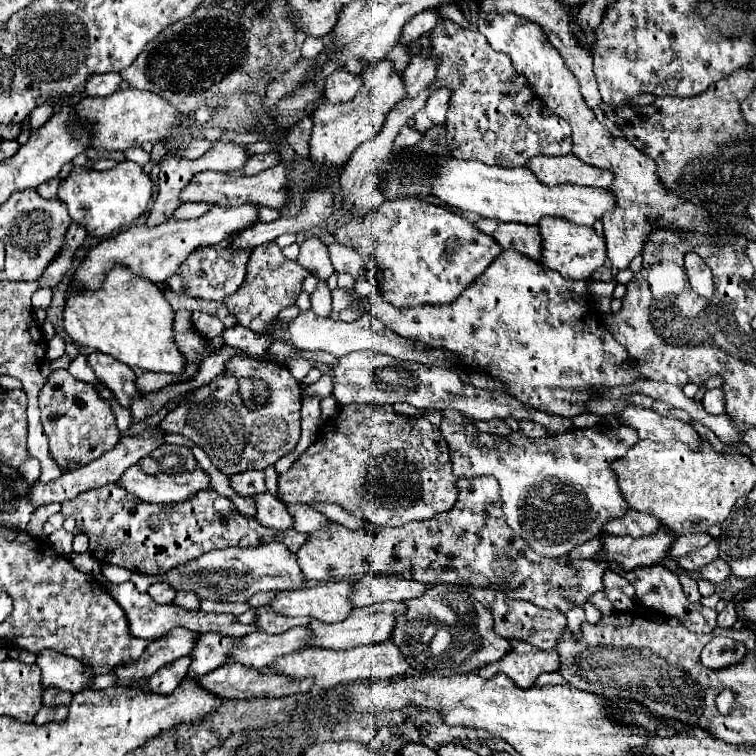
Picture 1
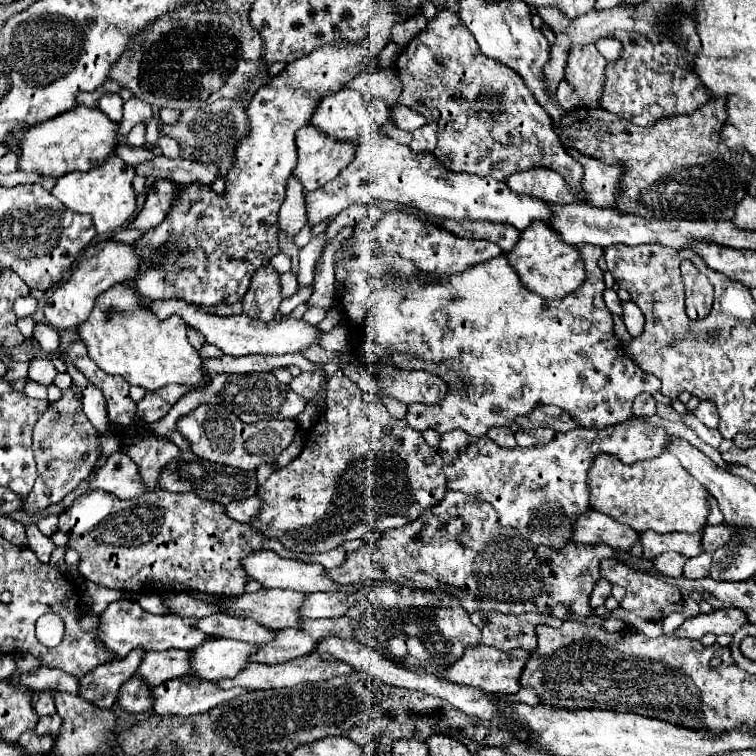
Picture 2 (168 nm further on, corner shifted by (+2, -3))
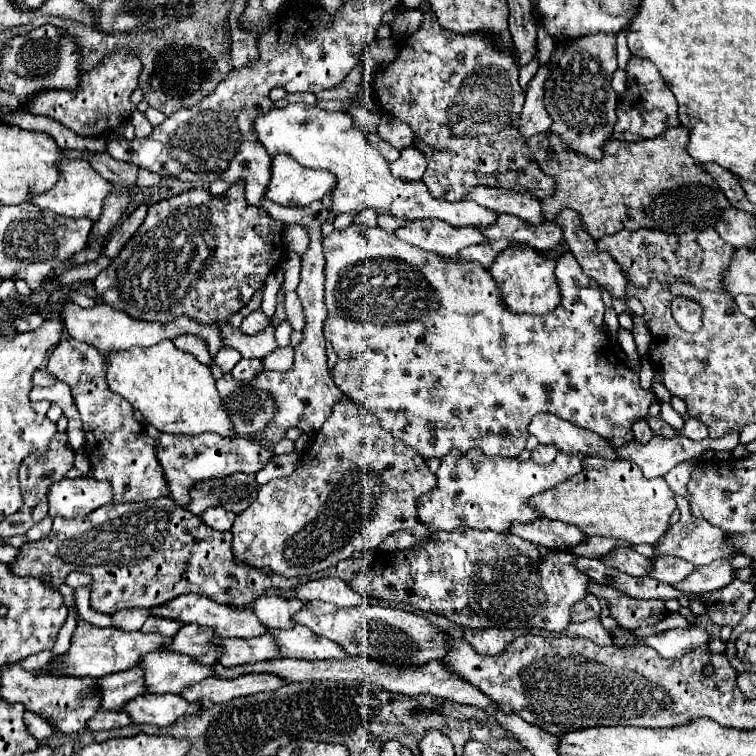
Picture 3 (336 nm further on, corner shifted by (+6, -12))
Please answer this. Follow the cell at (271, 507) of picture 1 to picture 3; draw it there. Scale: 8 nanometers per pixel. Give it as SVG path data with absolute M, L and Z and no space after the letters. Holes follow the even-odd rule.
M209 508L209 510L205 510L205 514L201 516L201 520L203 520L205 524L209 524L211 528L215 528L215 530L231 530L235 518L237 518L237 514L227 512L225 508Z

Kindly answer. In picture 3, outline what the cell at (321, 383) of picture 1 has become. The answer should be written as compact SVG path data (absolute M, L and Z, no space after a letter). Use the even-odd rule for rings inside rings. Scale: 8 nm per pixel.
M223 374L217 380L217 392L221 394L225 410L239 436L255 436L271 424L277 408L269 392L255 388L249 382L241 384L241 380L235 380L231 374Z

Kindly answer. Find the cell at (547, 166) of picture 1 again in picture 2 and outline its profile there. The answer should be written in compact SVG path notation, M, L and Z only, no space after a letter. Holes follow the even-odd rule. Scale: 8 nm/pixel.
M533 167L531 171L513 173L505 183L513 193L533 195L535 199L541 199L545 203L557 203L557 205L577 203L575 195L563 181L563 177L549 169Z

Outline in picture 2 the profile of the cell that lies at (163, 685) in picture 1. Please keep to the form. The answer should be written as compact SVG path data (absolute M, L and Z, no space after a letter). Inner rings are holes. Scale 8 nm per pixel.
M129 679L123 683L119 697L117 697L119 709L127 713L147 713L151 711L151 695L149 687L141 679Z

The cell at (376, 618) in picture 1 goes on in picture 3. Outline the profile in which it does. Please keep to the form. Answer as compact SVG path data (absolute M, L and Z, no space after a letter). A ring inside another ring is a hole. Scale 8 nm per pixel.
M271 634L249 638L249 640L219 638L217 644L221 644L221 648L225 648L225 656L221 656L221 664L227 666L227 668L249 664L249 662L281 658L277 642Z

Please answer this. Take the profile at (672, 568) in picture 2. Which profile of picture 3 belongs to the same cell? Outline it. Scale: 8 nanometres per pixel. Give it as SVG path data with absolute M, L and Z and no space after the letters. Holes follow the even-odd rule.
M613 548L601 560L631 576L649 576L649 572L653 570L653 560L637 554L633 548Z

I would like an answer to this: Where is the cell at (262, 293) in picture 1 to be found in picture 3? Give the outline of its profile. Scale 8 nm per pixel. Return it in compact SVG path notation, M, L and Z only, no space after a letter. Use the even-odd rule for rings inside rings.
M259 308L259 310L255 310L255 312L251 312L249 316L243 318L243 322L241 322L241 332L253 336L253 334L261 332L267 324L269 324L269 320L267 320L267 316L263 314L263 310Z

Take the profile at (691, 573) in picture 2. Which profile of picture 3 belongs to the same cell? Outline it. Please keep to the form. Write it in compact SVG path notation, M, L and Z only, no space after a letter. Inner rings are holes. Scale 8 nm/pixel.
M655 556L651 578L657 578L667 584L679 584L693 572L695 572L695 568L687 560L677 560L675 556Z

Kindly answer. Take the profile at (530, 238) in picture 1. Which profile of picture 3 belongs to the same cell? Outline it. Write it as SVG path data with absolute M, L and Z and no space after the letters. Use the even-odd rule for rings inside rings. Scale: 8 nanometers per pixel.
M409 220L395 230L395 236L439 256L453 258L457 250L483 244L487 238L477 228L453 228L441 220Z

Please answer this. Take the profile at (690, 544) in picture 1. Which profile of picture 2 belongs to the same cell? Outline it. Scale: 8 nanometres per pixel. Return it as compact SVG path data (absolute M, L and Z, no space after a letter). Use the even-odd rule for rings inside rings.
M723 523L721 525L715 525L715 527L707 525L705 531L703 531L703 541L701 541L703 551L705 553L713 553L719 547L723 547L731 537L733 537L733 531L729 527L725 527Z

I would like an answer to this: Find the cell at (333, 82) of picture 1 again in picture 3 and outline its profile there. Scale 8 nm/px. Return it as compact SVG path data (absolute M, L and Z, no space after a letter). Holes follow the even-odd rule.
M299 102L285 108L273 108L269 114L257 118L255 130L259 132L259 142L267 148L269 156L285 152L299 160L303 166L325 168L337 176L337 188L332 192L329 208L329 212L335 216L371 208L377 214L391 214L403 220L437 218L455 228L493 226L497 222L497 212L473 200L447 202L429 196L429 188L423 180L395 178L389 170L389 162L381 156L381 152L377 152L373 144L367 142L365 132L355 126L347 112L329 112L319 106L307 106Z

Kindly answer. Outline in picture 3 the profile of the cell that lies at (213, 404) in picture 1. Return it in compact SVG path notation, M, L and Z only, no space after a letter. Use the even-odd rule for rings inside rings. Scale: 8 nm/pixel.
M205 432L197 436L177 436L177 434L163 434L159 436L159 446L157 446L157 456L161 458L161 466L165 470L165 480L171 490L171 498L179 506L187 506L189 502L189 488L201 480L209 478L223 478L235 472L243 474L255 474L261 468L265 468L271 458L275 456L273 446L265 448L255 440L249 438L223 438L221 434L215 432Z

